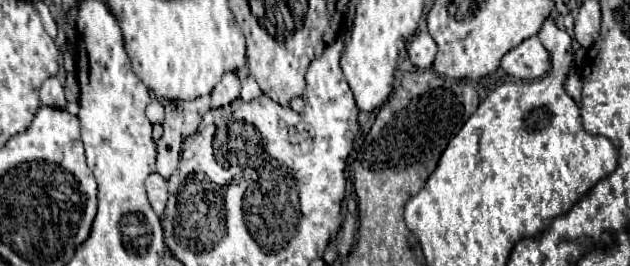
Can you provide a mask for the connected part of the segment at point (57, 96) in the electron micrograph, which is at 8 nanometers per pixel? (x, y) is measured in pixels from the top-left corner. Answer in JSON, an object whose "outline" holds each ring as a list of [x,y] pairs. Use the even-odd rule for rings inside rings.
{"outline":[[[49,77],[47,81],[43,81],[41,85],[41,103],[49,105],[49,107],[65,107],[67,99],[63,95],[63,85],[59,83],[57,77]]]}

